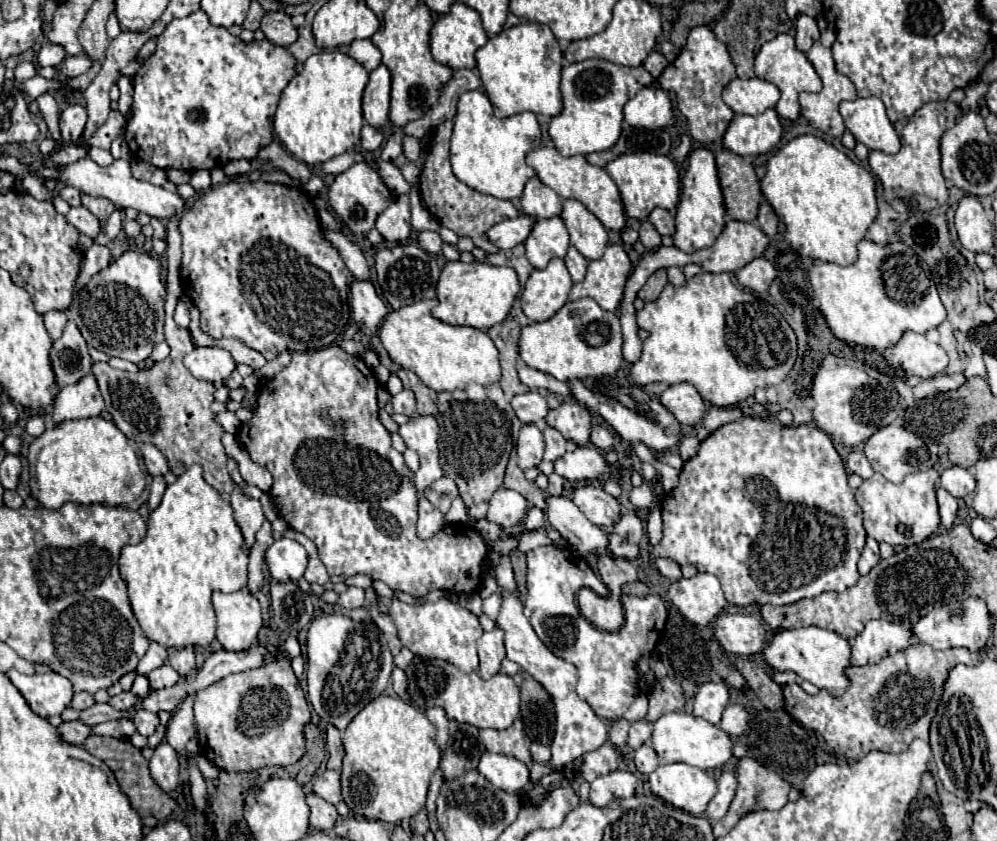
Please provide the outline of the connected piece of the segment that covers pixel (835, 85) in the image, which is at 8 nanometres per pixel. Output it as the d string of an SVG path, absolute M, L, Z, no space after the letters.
M819 40L813 44L813 48L807 52L807 58L809 62L813 64L813 68L817 70L821 82L823 82L823 90L817 92L817 94L809 94L809 92L803 92L799 96L799 104L801 104L801 114L809 120L811 126L815 126L817 130L833 136L833 138L841 138L843 132L845 132L845 124L843 124L843 118L839 114L839 102L843 100L855 100L857 98L857 90L853 86L853 82L839 74L837 68L835 68L835 60L833 60L833 54L831 54L831 48L825 48Z

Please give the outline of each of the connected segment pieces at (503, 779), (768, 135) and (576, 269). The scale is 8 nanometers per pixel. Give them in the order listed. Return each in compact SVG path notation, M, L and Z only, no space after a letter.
M485 752L481 756L479 768L477 768L493 786L507 790L509 794L517 792L517 788L523 788L529 780L529 770L523 766L523 762L495 752Z
M775 110L759 116L735 116L723 136L723 146L739 156L759 156L771 152L783 136L783 124Z
M573 246L569 248L569 252L567 252L567 256L565 256L563 260L565 260L565 266L567 266L573 282L583 282L583 278L585 278L585 274L587 274L589 262L587 262Z

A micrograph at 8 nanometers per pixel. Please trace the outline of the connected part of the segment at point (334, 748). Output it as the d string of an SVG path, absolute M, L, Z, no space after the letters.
M327 726L327 748L329 748L327 768L341 770L341 760L345 752L343 752L343 742L341 742L341 732L335 730L335 726Z

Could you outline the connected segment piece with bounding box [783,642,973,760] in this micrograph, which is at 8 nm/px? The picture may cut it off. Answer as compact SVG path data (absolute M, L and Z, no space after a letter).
M913 644L907 650L901 650L899 654L893 654L891 658L883 658L879 664L869 666L851 666L847 670L847 676L851 678L851 688L843 698L831 698L825 690L821 690L815 696L809 696L801 690L799 684L783 686L783 700L785 700L785 712L803 728L809 728L813 732L819 732L823 740L827 742L829 750L833 754L845 756L849 760L861 760L871 750L881 752L903 752L915 738L929 738L929 724L935 716L941 692L943 692L943 678L947 678L947 670L955 664L973 664L971 652L967 648L949 648L949 650L935 650L929 644Z

